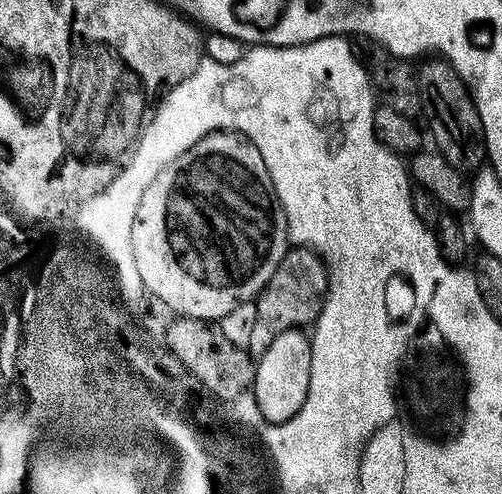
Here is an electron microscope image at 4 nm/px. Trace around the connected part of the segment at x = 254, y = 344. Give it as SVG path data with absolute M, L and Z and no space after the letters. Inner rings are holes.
M305 246L287 249L276 272L272 272L268 284L258 293L256 321L245 349L251 355L261 356L268 352L268 344L272 344L280 332L313 327L326 302L327 281L326 265L315 250L307 250Z

